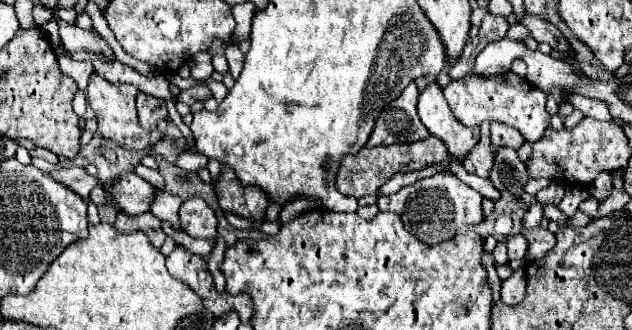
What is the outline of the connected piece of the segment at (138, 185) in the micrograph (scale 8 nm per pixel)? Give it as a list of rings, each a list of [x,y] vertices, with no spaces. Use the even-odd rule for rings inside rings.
[[[120,172],[116,182],[108,188],[118,212],[128,216],[138,216],[150,210],[150,202],[156,194],[148,182],[144,182],[134,172]]]

